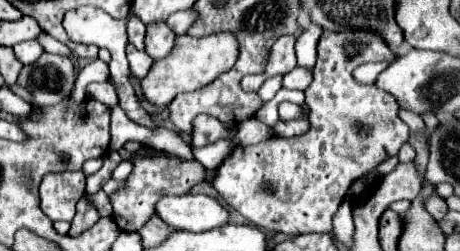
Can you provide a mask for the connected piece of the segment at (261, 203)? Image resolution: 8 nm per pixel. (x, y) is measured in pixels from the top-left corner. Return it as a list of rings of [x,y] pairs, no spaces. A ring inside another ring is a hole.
[[[348,31],[348,33],[324,33],[318,41],[318,61],[314,67],[312,85],[306,89],[306,103],[310,107],[310,129],[298,137],[270,137],[268,141],[260,141],[260,145],[234,147],[232,153],[222,161],[216,169],[216,177],[212,187],[218,195],[238,213],[242,213],[248,221],[262,229],[272,229],[290,235],[302,233],[330,233],[332,231],[332,215],[342,203],[350,183],[370,169],[374,169],[380,161],[390,155],[396,155],[400,145],[408,139],[408,125],[398,117],[399,106],[390,93],[378,89],[375,84],[360,85],[354,81],[352,71],[370,61],[388,61],[392,63],[396,55],[388,49],[388,43],[376,33],[368,31]],[[356,125],[370,125],[370,135],[356,133]]]

